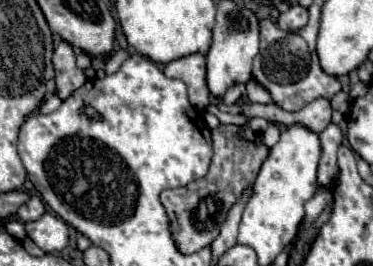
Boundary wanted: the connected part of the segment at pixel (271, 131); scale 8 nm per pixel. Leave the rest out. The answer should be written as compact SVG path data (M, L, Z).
M272 123L272 125L262 133L262 143L264 143L268 149L272 149L278 139L280 139L280 131L278 131L278 127Z

